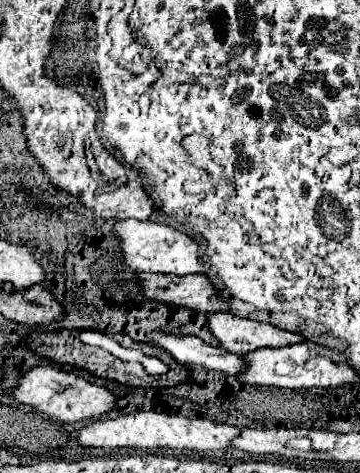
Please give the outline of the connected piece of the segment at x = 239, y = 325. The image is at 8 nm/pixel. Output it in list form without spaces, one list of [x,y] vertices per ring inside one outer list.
[[[231,313],[209,315],[209,329],[219,339],[223,349],[239,355],[247,355],[249,351],[263,347],[285,347],[305,341],[299,333],[283,331],[269,323],[241,319]]]

